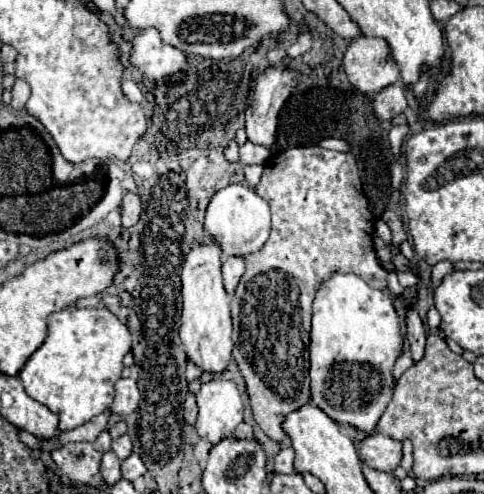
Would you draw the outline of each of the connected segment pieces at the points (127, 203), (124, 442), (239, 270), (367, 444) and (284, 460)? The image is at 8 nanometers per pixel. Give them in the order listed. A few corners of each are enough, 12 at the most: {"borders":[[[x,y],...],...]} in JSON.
{"borders":[[[125,192],[121,204],[123,226],[129,228],[139,220],[139,192]],[[127,434],[113,440],[113,452],[119,460],[131,454],[131,438]],[[223,258],[223,284],[235,292],[243,272],[243,258]],[[373,434],[359,444],[371,468],[393,472],[403,458],[401,442]],[[291,446],[281,448],[275,456],[275,472],[295,472]]]}

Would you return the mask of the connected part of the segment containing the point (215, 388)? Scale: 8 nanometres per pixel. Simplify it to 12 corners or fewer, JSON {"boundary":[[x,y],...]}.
{"boundary":[[233,380],[197,392],[197,434],[211,444],[233,436],[243,402]]}

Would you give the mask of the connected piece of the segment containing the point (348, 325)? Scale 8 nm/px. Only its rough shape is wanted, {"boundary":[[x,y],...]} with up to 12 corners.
{"boundary":[[355,274],[317,288],[311,402],[373,432],[401,328]]}

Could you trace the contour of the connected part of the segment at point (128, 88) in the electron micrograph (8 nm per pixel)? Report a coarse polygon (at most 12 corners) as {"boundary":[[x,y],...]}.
{"boundary":[[123,80],[123,92],[131,102],[141,102],[139,86]]}

